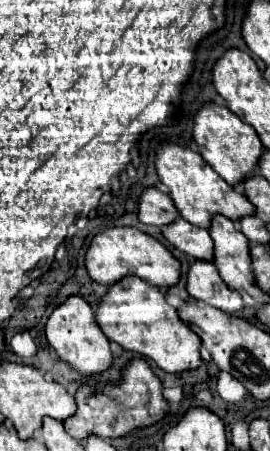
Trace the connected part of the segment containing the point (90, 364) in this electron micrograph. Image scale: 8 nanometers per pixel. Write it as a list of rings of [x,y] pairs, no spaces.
[[[71,295],[65,299],[65,303],[57,305],[47,319],[45,335],[47,335],[49,345],[57,351],[59,359],[71,363],[71,367],[81,371],[85,377],[95,375],[99,371],[105,371],[111,365],[113,355],[109,349],[109,341],[103,335],[103,331],[99,329],[99,325],[95,323],[93,309],[89,307],[89,303],[83,297]]]

